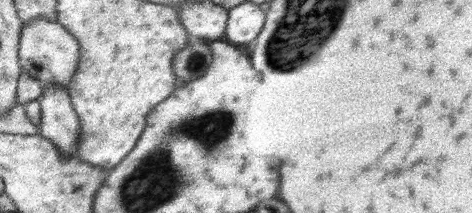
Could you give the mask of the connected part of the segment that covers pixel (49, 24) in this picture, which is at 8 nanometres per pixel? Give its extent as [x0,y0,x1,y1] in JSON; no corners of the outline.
[19,16,79,89]

